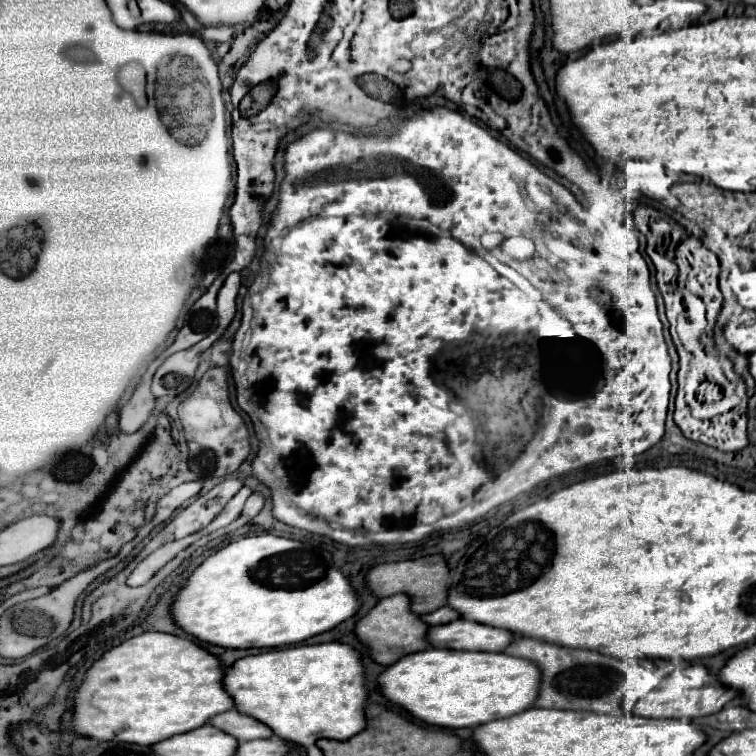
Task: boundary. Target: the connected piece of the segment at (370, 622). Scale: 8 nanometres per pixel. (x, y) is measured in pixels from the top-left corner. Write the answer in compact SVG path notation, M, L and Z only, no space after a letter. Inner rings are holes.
M405 593L381 599L355 627L357 637L369 645L371 657L381 665L393 665L409 653L429 649L431 643L427 641L427 631L429 631L429 625L411 611L411 599Z

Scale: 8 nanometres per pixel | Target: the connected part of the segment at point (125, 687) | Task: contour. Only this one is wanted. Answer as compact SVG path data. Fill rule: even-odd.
M143 633L123 641L93 663L85 675L85 681L75 693L75 715L71 727L75 733L99 741L155 745L173 735L203 727L215 715L235 709L233 697L229 697L225 691L223 677L225 669L221 659L209 653L197 641L171 633Z

